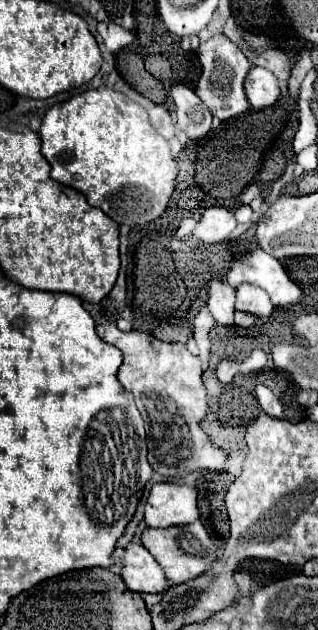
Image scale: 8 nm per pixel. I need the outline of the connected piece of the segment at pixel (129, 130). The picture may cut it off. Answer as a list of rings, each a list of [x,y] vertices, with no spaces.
[[[99,87],[75,95],[69,101],[55,103],[41,121],[41,141],[43,141],[43,155],[51,165],[51,177],[57,183],[77,189],[89,201],[89,205],[103,209],[119,225],[145,225],[155,221],[167,207],[177,179],[177,165],[171,157],[171,149],[167,139],[163,139],[151,125],[147,111],[129,99],[127,95]]]

